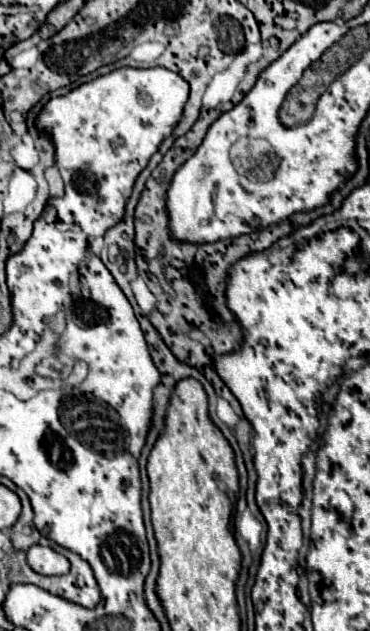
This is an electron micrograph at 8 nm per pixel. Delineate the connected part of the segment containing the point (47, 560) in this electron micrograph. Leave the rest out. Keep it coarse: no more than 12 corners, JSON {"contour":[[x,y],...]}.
{"contour":[[42,545],[26,551],[26,561],[40,575],[64,575],[70,563]]}

